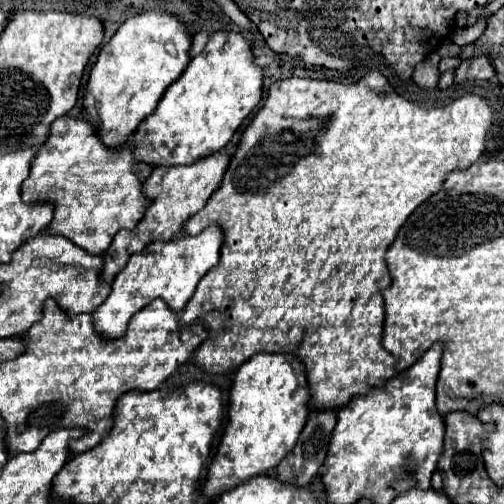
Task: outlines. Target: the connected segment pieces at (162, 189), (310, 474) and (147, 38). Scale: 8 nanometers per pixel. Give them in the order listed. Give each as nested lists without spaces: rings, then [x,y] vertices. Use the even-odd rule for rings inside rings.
[[[220,150],[200,158],[200,162],[196,160],[186,166],[154,168],[150,178],[144,182],[144,194],[152,200],[152,204],[148,206],[144,218],[136,224],[136,228],[120,230],[114,236],[110,248],[106,250],[108,266],[104,266],[104,278],[114,278],[126,266],[126,260],[132,254],[140,252],[148,242],[154,242],[156,238],[164,238],[164,240],[174,238],[184,228],[184,222],[188,222],[190,216],[202,210],[206,200],[216,192],[216,188],[220,188],[228,164],[230,164],[230,154],[226,150]]]
[[[336,408],[310,412],[294,450],[276,468],[280,478],[292,478],[292,482],[300,482],[300,486],[312,482],[318,468],[324,464],[330,436],[336,426],[336,414]]]
[[[144,10],[128,18],[110,42],[102,46],[88,76],[84,110],[106,146],[116,148],[124,144],[138,124],[156,110],[168,86],[172,86],[188,66],[190,44],[192,38],[180,16],[164,10]]]

